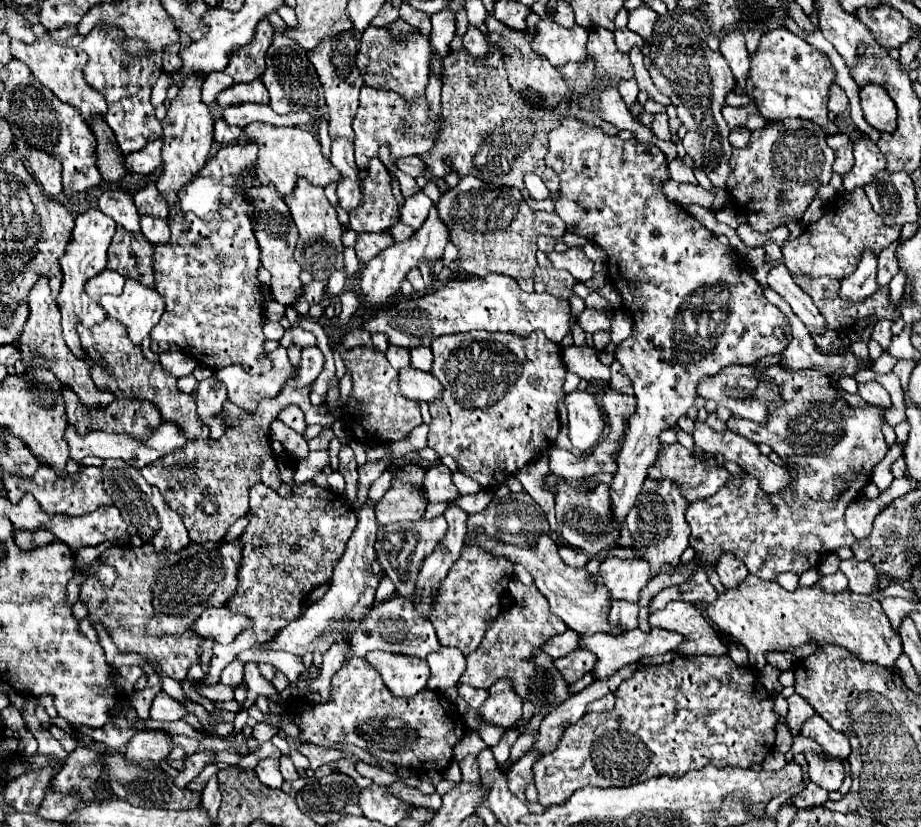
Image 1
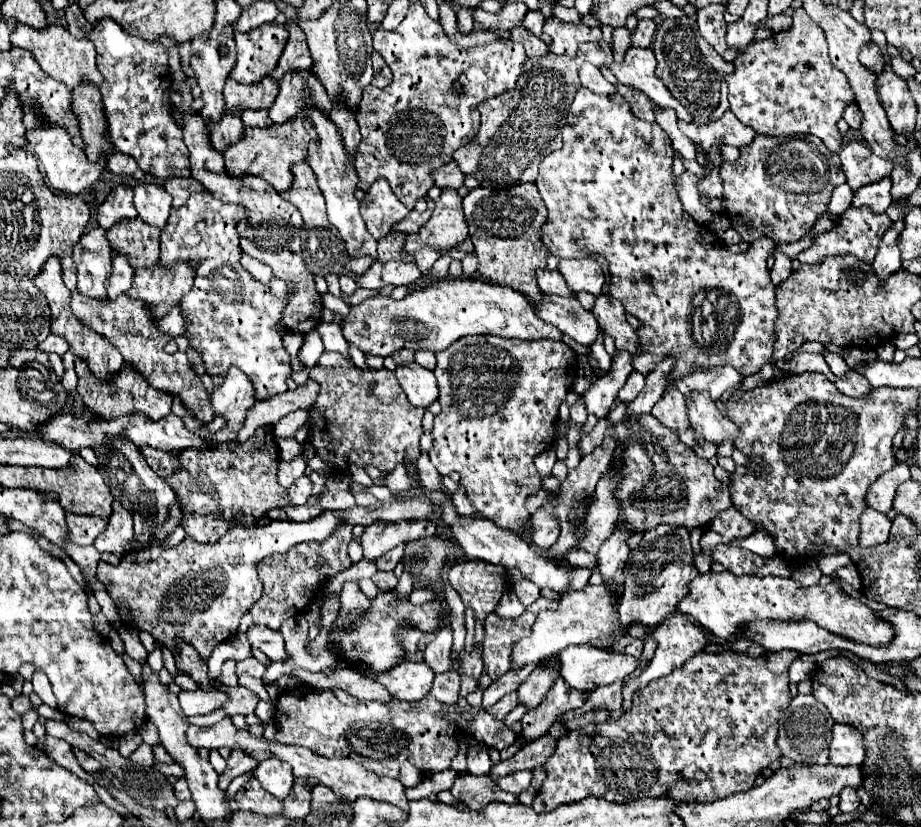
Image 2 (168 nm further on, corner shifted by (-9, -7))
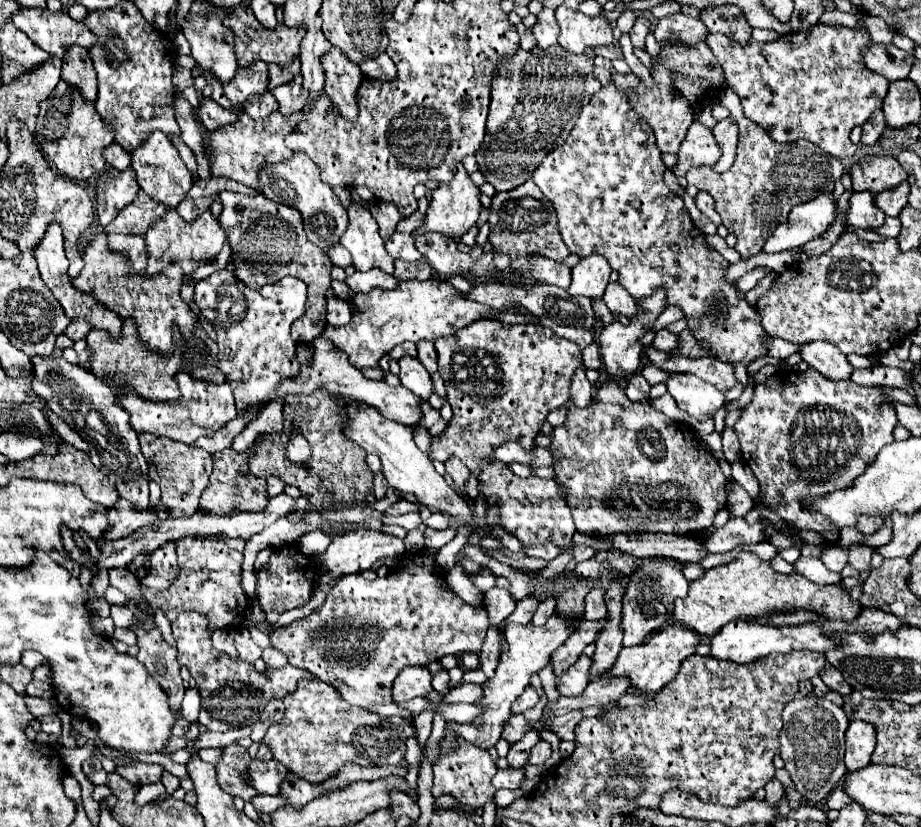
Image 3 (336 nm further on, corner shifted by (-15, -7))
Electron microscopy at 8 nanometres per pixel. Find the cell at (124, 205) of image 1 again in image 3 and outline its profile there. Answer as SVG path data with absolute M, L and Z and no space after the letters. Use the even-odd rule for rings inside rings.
M109 170L99 178L97 184L97 216L101 226L107 226L127 204L135 200L139 192L135 172Z

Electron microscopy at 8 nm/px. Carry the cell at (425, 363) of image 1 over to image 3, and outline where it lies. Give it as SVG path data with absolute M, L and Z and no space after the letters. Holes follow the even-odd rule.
M419 340L417 342L417 352L419 352L419 360L423 362L423 366L427 368L429 374L435 374L437 372L437 352L435 352L435 346L427 340Z

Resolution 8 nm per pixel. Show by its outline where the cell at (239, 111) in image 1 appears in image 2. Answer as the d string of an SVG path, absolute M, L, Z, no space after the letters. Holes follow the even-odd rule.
M245 110L241 114L241 120L247 128L253 128L253 126L259 126L259 128L267 128L271 124L269 116L267 116L267 110Z

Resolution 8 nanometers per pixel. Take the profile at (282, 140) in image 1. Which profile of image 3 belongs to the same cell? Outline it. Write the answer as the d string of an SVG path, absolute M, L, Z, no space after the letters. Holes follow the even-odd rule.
M273 112L265 120L251 120L247 114L241 114L239 124L231 124L231 128L219 128L219 132L211 134L211 152L207 152L211 176L233 178L259 190L259 172L267 164L279 164L285 158L293 156L293 152L285 146L285 136L291 132L293 126L289 124L287 116L279 112Z

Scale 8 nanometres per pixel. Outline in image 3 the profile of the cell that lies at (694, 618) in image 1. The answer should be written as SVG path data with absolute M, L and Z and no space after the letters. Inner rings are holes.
M669 624L667 628L653 632L643 644L639 646L631 646L631 648L623 648L619 652L617 662L611 668L613 676L629 676L631 684L635 688L641 688L645 692L659 692L665 684L669 684L675 678L677 666L691 654L695 654L697 644L701 642L701 636L691 630L685 628L681 624Z

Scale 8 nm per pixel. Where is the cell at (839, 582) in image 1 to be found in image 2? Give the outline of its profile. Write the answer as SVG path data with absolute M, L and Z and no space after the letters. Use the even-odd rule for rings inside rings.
M849 562L847 566L841 566L841 568L837 570L837 576L839 576L841 580L849 582L855 590L861 588L861 576L859 576L859 572L857 572L857 568L855 568L853 562Z

